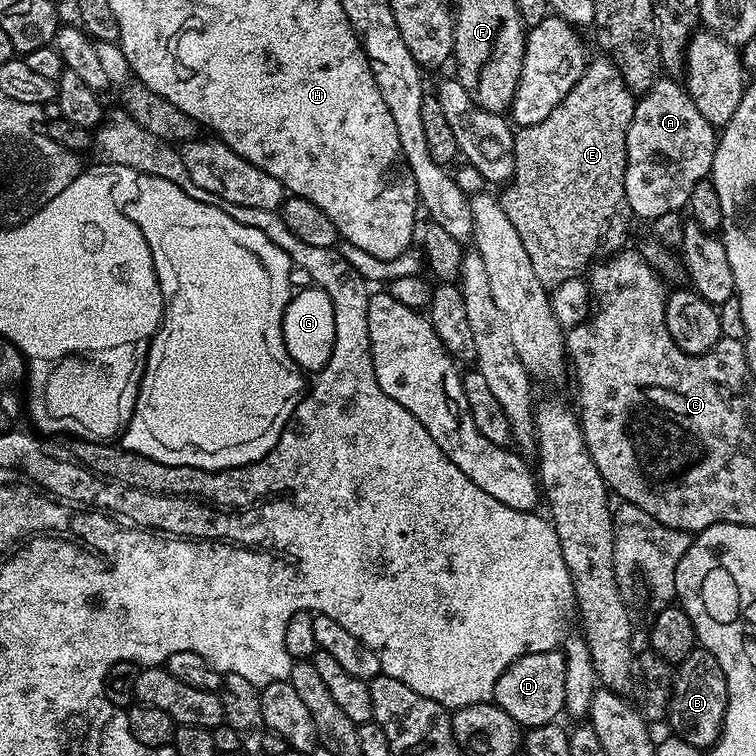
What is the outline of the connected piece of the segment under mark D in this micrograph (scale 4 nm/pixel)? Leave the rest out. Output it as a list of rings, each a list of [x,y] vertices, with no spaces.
[[[563,651],[526,653],[518,657],[498,678],[492,691],[492,700],[521,729],[529,730],[551,724],[564,712],[564,698],[566,696],[566,662]]]

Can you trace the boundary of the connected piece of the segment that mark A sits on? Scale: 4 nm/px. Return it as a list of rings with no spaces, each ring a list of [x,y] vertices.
[[[658,78],[653,82],[650,90],[637,99],[634,118],[626,134],[626,202],[629,213],[633,217],[641,216],[645,222],[651,222],[670,211],[680,212],[687,205],[694,186],[711,173],[716,153],[717,129],[702,118],[698,106],[694,106],[688,97],[687,87],[675,82],[672,78]]]

